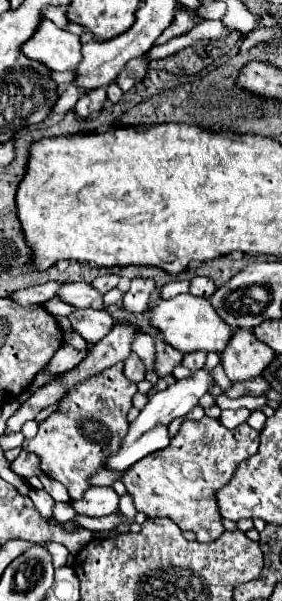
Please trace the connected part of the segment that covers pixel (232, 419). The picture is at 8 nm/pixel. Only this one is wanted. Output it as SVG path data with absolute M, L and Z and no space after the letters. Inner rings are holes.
M240 408L240 410L222 410L222 416L220 416L220 422L226 426L226 428L236 428L240 424L244 424L250 416L250 410L246 408Z

